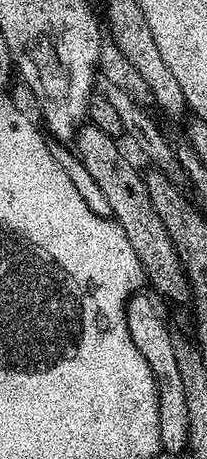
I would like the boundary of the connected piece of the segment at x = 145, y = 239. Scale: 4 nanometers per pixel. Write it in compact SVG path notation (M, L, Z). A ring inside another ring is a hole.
M86 123L77 130L75 152L77 158L87 167L88 174L95 179L97 186L103 191L113 212L112 220L119 226L119 231L127 243L131 243L133 256L139 259L141 271L146 282L153 284L152 292L158 298L166 297L177 305L188 306L191 301L189 280L183 271L183 263L167 235L167 229L155 215L155 207L151 207L151 195L145 186L142 170L137 170L123 154L117 150L118 142L99 127Z

